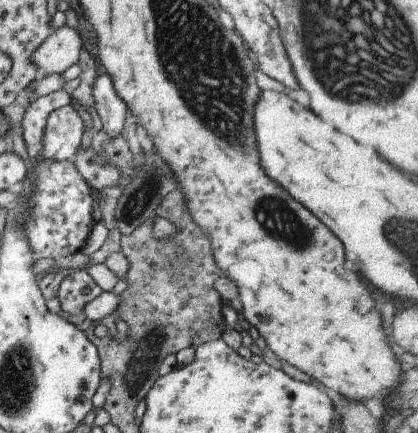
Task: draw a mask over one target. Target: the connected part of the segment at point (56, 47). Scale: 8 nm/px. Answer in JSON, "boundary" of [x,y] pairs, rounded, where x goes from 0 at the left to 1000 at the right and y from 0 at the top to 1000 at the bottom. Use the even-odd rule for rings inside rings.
{"boundary":[[[153,58],[139,69],[124,69],[105,92],[105,102],[96,102],[81,115],[72,139],[112,173],[146,171],[187,143],[194,115],[196,92],[189,74]]]}

